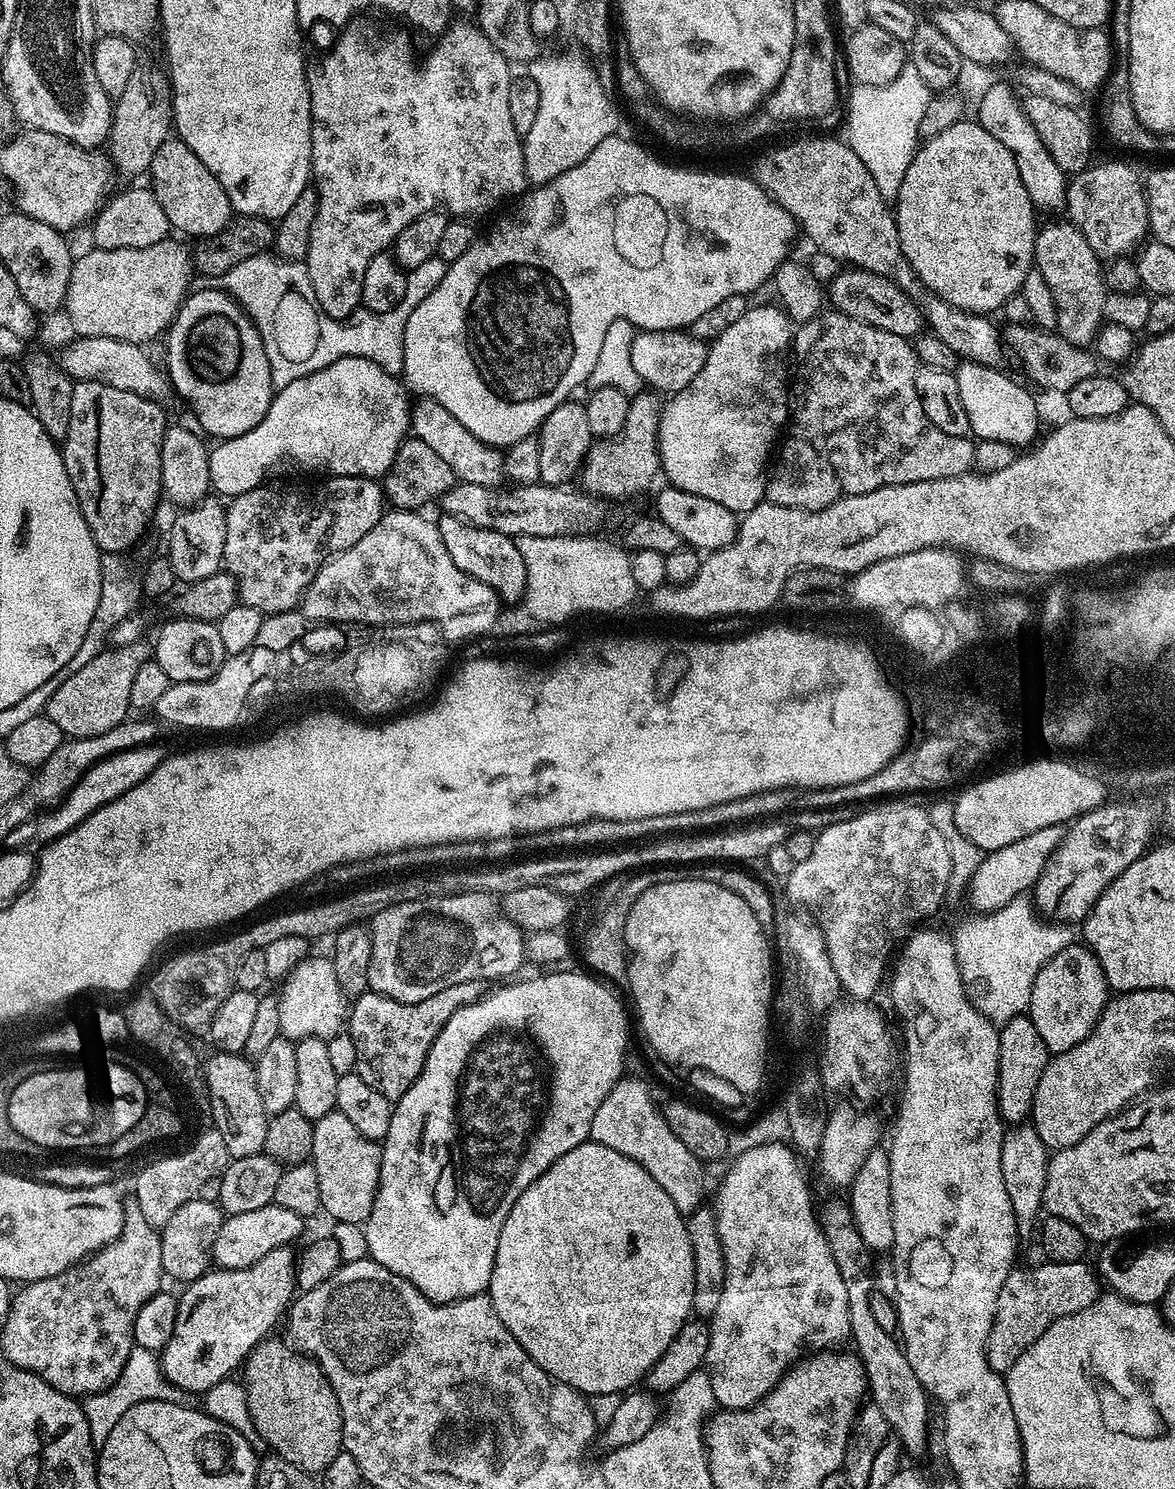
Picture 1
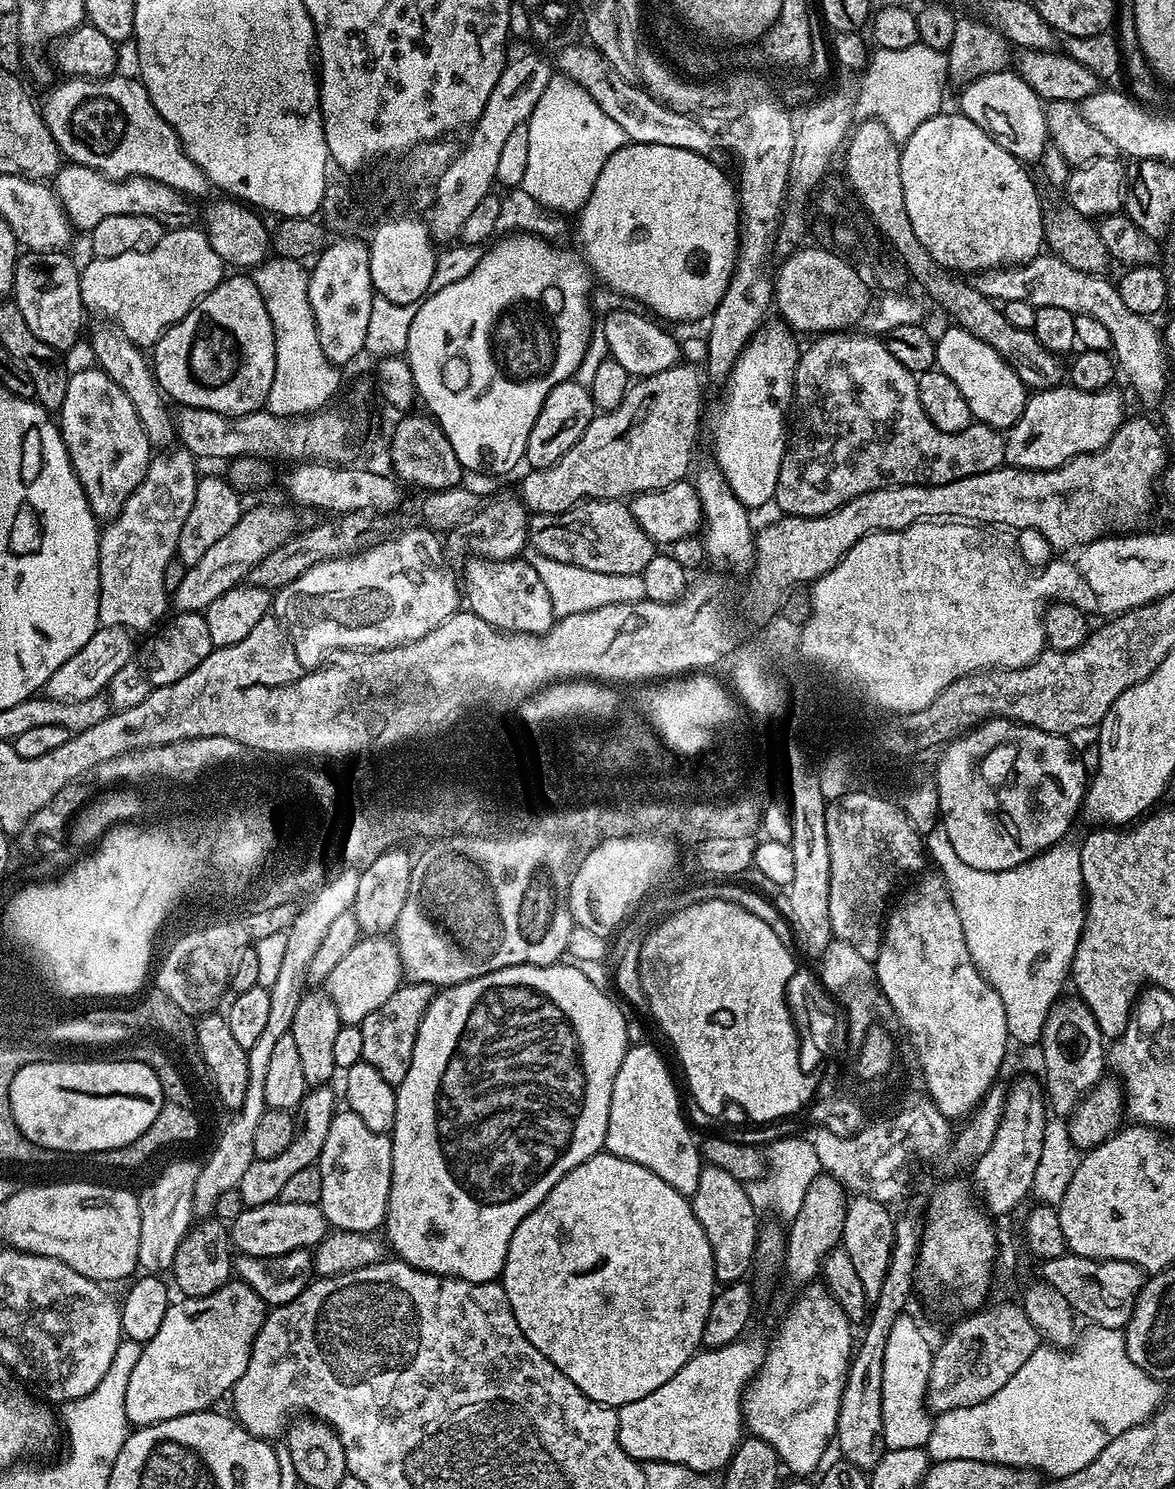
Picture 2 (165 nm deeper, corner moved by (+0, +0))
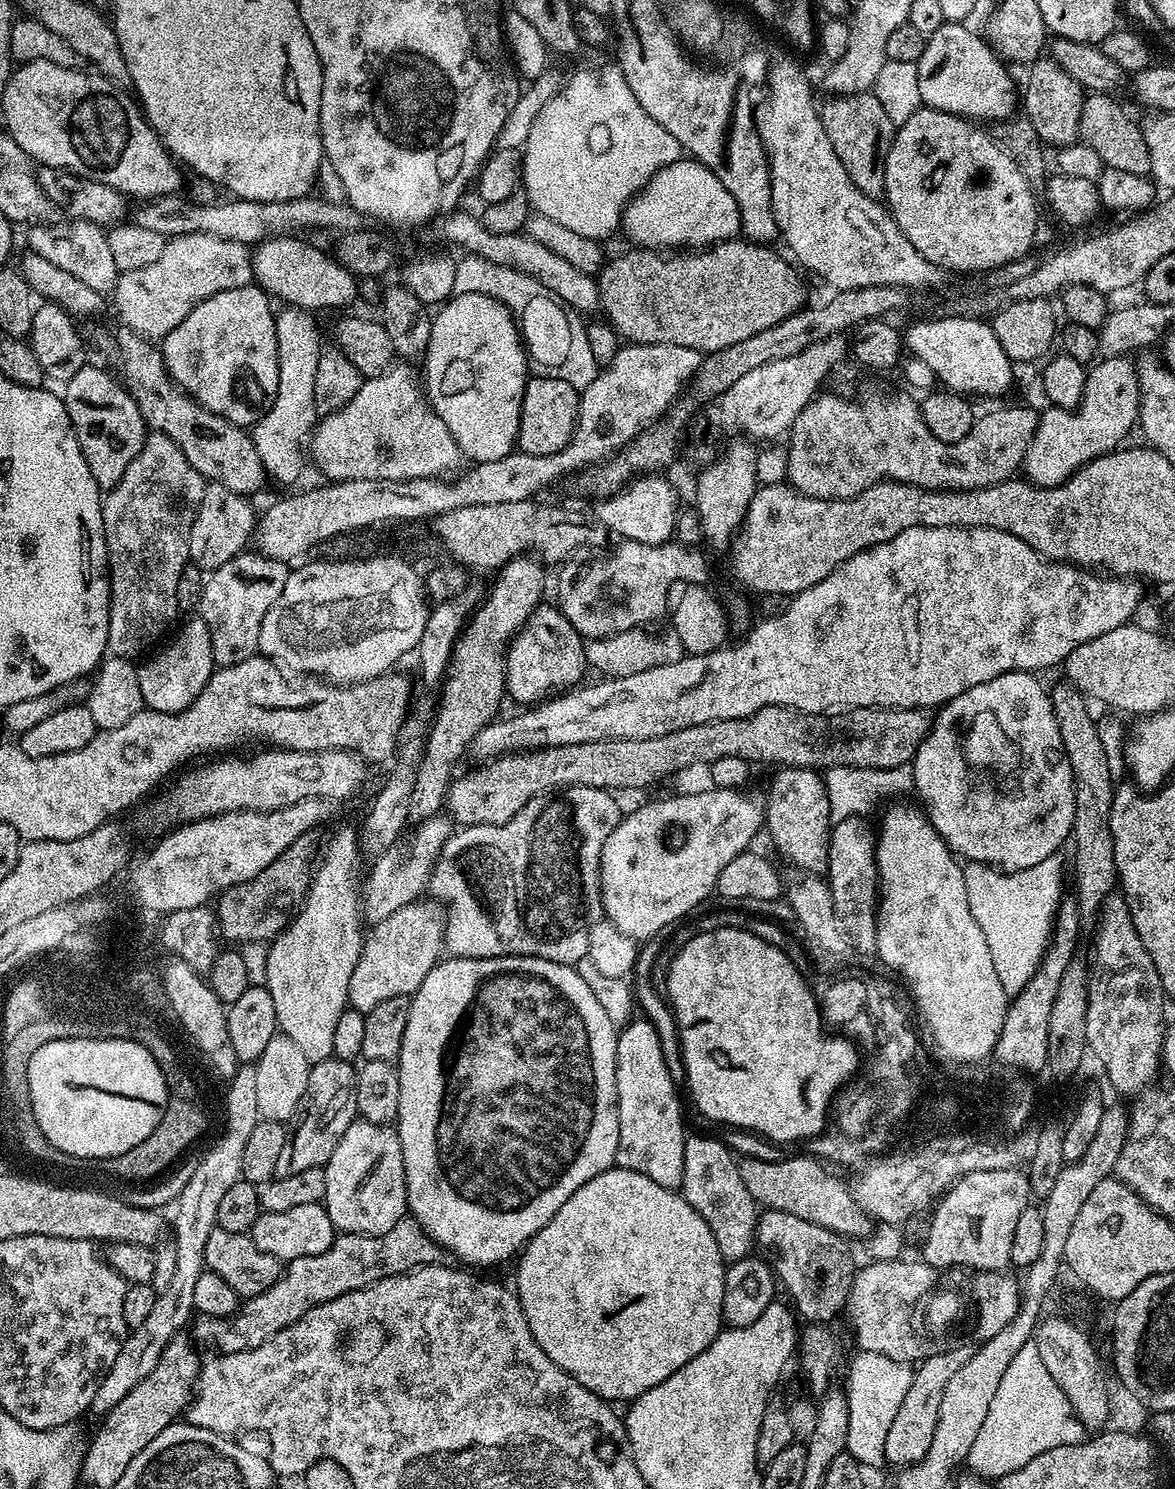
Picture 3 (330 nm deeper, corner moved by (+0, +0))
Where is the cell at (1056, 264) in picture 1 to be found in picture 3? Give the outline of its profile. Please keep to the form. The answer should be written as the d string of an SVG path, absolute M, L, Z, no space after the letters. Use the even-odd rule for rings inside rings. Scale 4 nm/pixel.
M1051 58L1035 61L1027 72L1028 81L1024 88L1022 84L1022 112L1031 126L1034 126L1040 141L1048 146L1053 144L1053 149L1056 150L1066 147L1067 144L1077 143L1085 89L1074 82L1074 78L1070 78L1070 74L1066 74L1066 70L1062 70L1062 66L1058 66Z

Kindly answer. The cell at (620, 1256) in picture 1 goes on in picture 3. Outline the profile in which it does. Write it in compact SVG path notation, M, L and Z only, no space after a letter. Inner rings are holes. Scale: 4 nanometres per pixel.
M607 1168L602 1174L590 1178L590 1182L578 1186L578 1190L574 1190L574 1194L570 1194L570 1198L566 1198L566 1202L558 1206L558 1214L554 1214L554 1218L550 1218L550 1222L546 1222L546 1226L542 1226L538 1234L528 1239L515 1264L514 1291L520 1299L524 1317L530 1326L530 1334L534 1334L534 1342L542 1346L550 1362L566 1370L570 1378L586 1386L586 1390L590 1390L605 1402L631 1402L646 1390L666 1382L666 1378L682 1370L682 1366L686 1366L690 1358L698 1358L698 1354L702 1354L702 1350L706 1350L706 1346L710 1346L710 1342L714 1342L714 1338L722 1330L722 1294L726 1262L722 1254L718 1254L718 1242L714 1242L710 1226L706 1226L703 1218L687 1204L679 1191L658 1186L658 1182L646 1178L646 1174L638 1174L629 1168Z

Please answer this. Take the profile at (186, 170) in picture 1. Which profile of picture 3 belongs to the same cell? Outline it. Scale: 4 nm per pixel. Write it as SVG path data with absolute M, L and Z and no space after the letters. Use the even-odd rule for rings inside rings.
M299 235L275 236L251 249L255 283L269 297L294 308L340 308L358 296L358 280L327 251L315 243L307 244Z

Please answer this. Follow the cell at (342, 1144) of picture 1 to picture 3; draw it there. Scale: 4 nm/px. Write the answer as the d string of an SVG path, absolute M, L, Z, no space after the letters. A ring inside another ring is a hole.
M359 1118L353 1120L350 1126L346 1126L346 1134L338 1138L338 1146L334 1146L334 1154L330 1154L323 1169L326 1174L326 1194L322 1203L337 1233L349 1232L363 1236L386 1234L386 1230L391 1230L403 1216L409 1215L402 1142L395 1127Z

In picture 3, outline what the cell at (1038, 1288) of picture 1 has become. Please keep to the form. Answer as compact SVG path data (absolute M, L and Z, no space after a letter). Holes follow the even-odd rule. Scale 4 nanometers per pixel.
M952 1348L949 1352L938 1353L937 1356L928 1354L919 1361L918 1367L913 1371L913 1381L910 1382L909 1390L894 1415L890 1430L887 1431L885 1461L889 1465L916 1464L924 1457L926 1450L930 1450L930 1442L934 1442L938 1410L942 1406L942 1390L946 1390L946 1382L950 1382L951 1376L957 1373L969 1358L969 1349L964 1348Z

